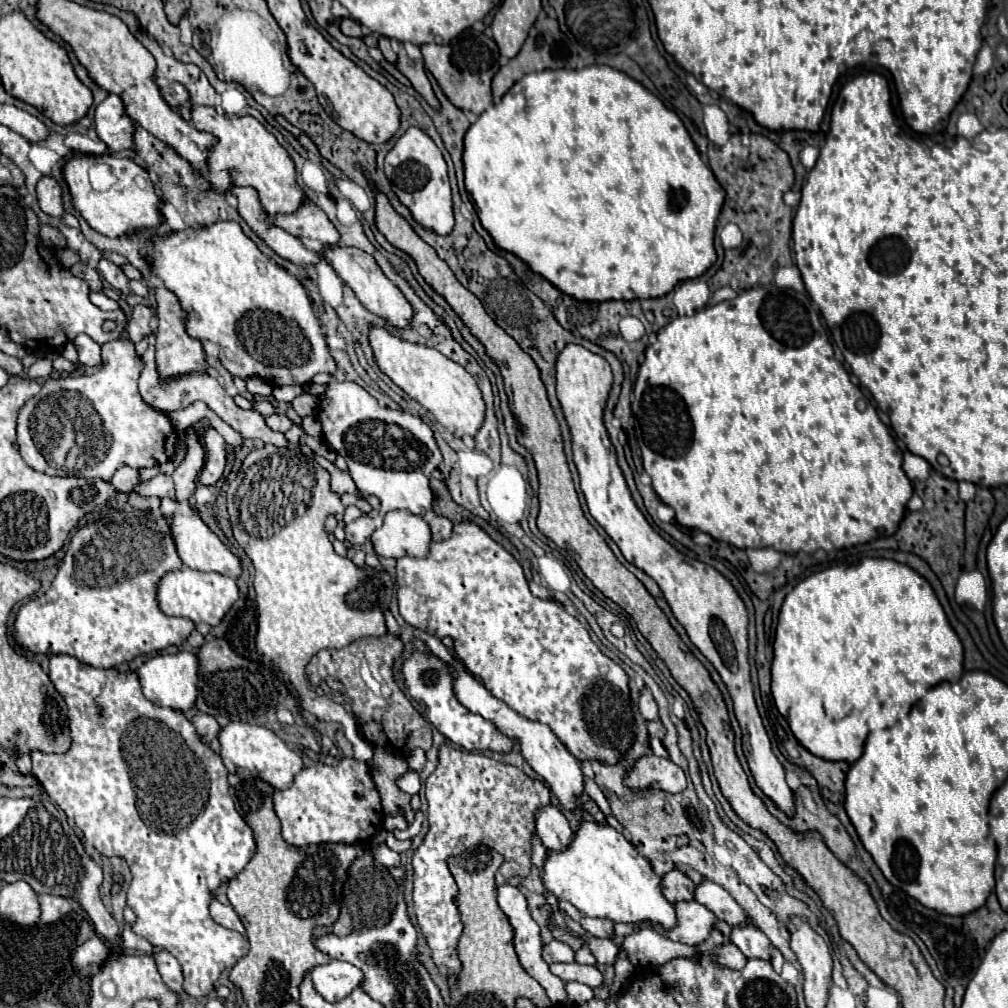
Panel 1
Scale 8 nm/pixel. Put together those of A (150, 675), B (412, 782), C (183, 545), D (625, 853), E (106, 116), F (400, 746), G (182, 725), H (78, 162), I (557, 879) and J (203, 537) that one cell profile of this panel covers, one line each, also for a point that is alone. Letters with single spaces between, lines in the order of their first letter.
A
B
C J
D I
E
F
G
H

